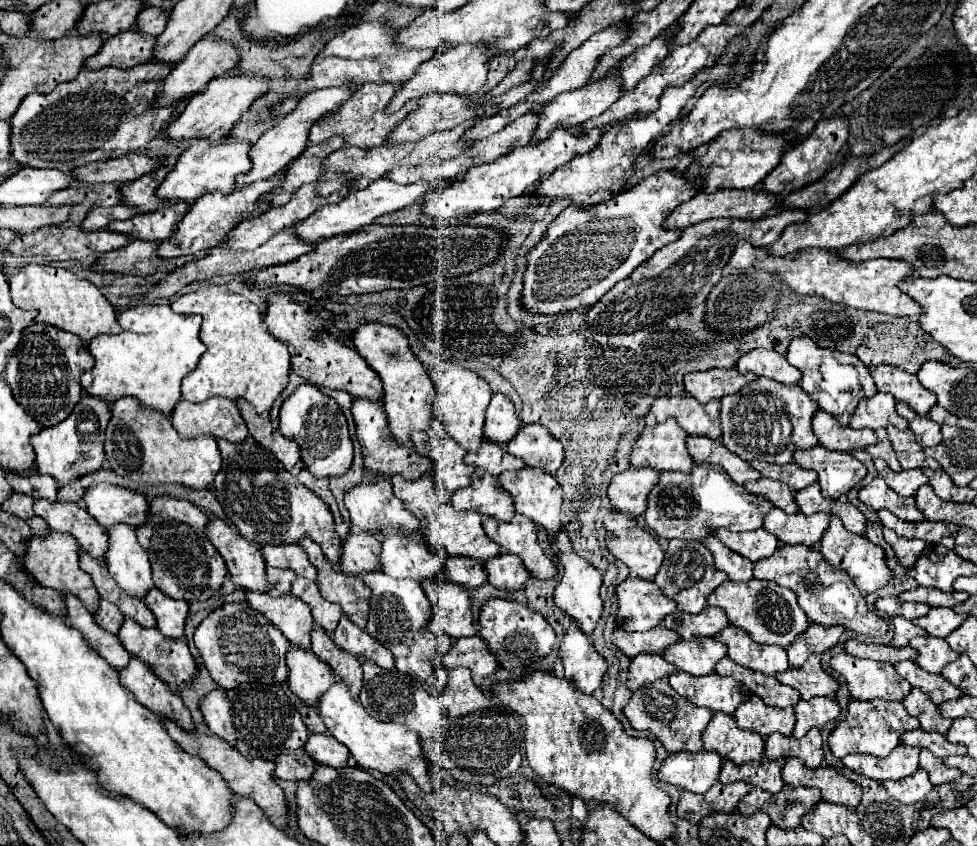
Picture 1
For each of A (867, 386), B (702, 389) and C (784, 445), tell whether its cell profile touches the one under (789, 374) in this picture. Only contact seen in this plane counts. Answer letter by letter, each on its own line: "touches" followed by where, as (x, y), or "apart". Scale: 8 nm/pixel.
A: touches (794, 366)
B: touches (746, 372)
C: touches (777, 380)

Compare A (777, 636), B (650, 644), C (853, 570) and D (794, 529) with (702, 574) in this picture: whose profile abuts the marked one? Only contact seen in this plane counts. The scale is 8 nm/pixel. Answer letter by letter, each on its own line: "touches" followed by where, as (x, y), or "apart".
A: touches (714, 590)
B: apart
C: apart
D: apart

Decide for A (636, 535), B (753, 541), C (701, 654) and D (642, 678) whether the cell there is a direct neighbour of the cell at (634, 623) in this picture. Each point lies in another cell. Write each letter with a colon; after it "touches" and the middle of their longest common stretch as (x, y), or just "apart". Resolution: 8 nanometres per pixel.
A: touches (642, 578)
B: apart
C: apart
D: apart

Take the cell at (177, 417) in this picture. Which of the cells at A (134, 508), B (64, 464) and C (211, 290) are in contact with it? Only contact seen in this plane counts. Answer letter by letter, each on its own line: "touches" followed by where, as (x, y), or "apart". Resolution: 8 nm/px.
A: apart
B: apart
C: touches (207, 398)

